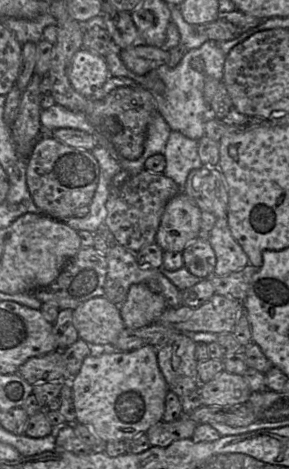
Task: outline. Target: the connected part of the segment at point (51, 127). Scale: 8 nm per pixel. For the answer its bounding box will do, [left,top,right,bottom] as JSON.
[40,104,95,135]

